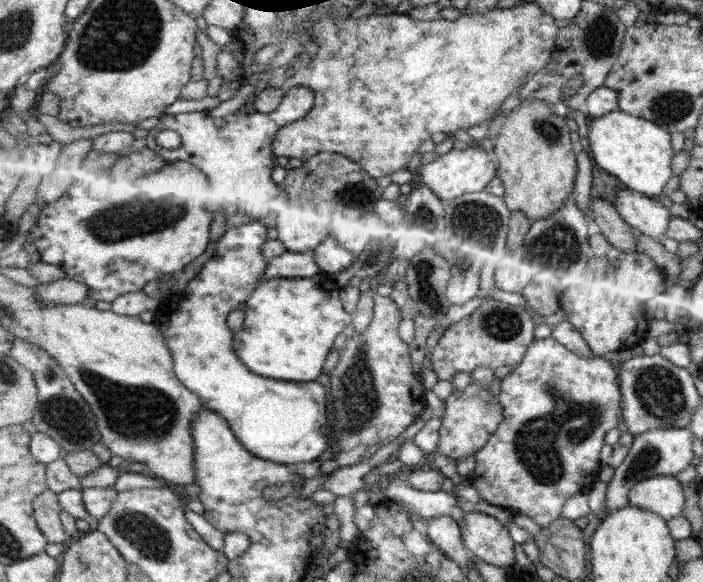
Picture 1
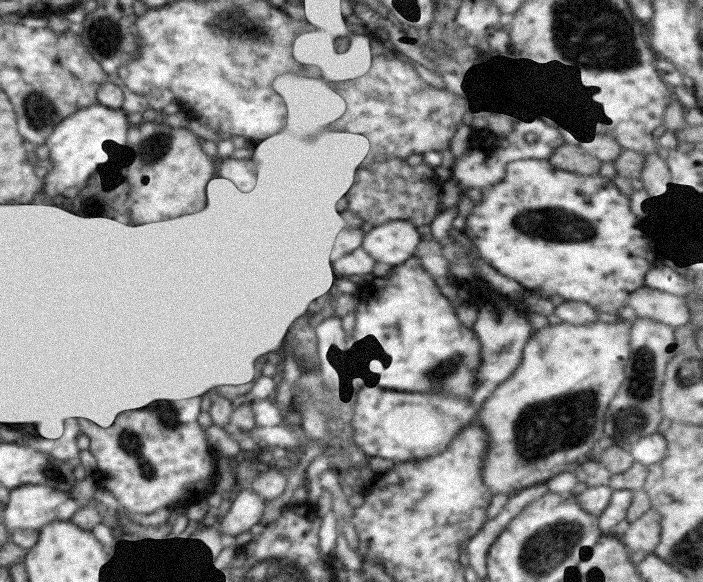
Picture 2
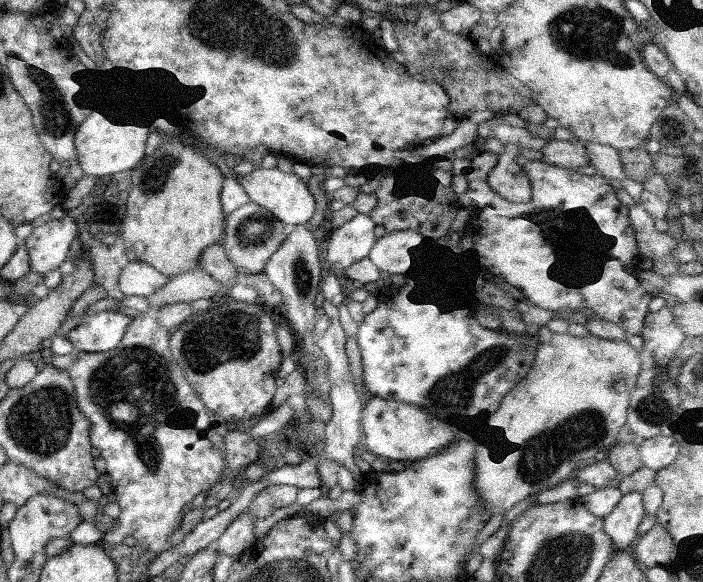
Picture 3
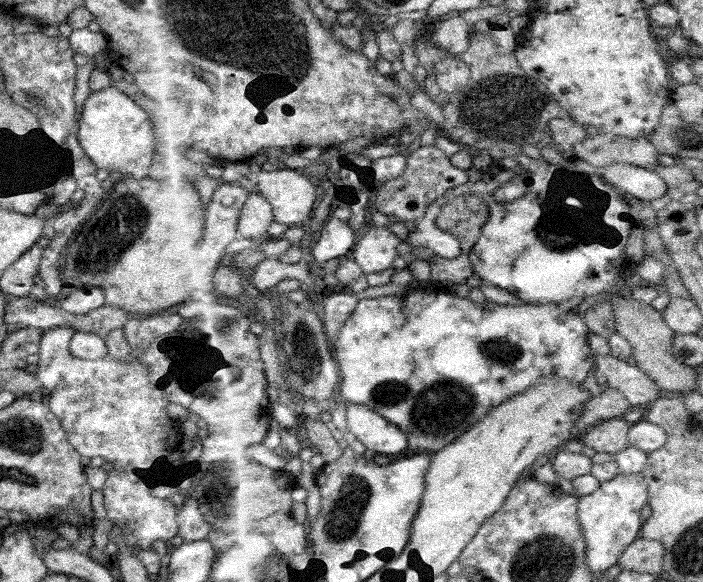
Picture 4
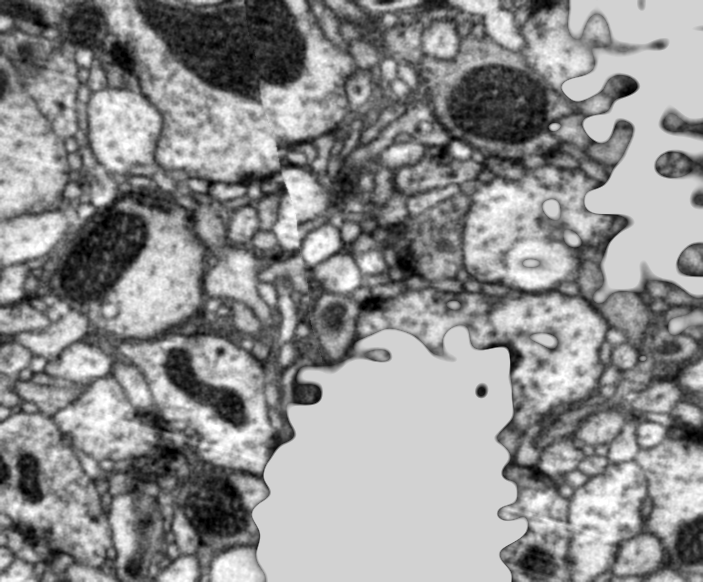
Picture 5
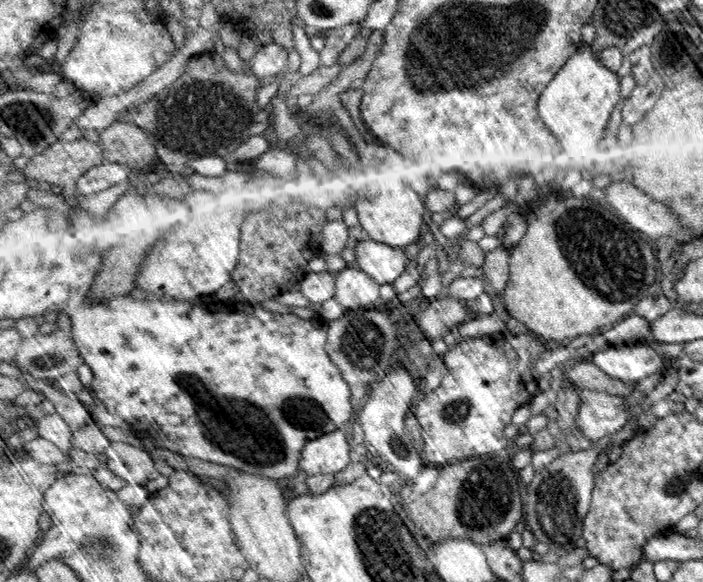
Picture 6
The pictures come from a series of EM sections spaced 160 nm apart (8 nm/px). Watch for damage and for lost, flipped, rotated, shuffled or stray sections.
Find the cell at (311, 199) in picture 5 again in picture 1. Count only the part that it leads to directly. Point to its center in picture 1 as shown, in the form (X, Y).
(451, 174)

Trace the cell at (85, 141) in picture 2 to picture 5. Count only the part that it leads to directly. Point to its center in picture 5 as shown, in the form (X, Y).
(123, 128)

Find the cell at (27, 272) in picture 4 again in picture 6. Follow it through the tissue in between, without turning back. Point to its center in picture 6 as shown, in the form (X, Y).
(694, 289)

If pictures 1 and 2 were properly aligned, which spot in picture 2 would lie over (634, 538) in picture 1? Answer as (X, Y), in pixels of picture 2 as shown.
(61, 539)

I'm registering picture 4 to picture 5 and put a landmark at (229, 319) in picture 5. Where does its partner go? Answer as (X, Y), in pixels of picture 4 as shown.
(224, 300)

